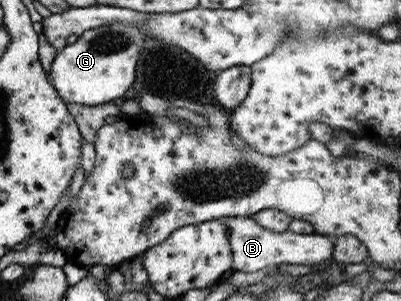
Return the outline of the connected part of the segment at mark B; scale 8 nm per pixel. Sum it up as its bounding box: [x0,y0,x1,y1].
[221,215,333,273]

